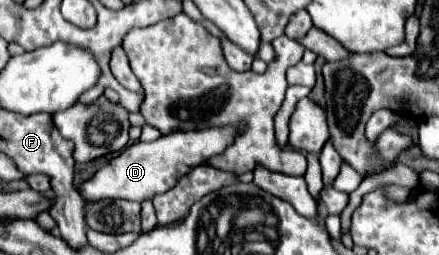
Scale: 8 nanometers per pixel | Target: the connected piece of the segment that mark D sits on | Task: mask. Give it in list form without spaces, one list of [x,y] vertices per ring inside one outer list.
[[[223,125],[195,131],[173,131],[169,135],[161,135],[157,141],[151,143],[135,141],[133,145],[123,149],[121,155],[117,155],[105,167],[101,167],[79,189],[87,201],[95,201],[97,197],[121,197],[129,201],[145,201],[149,197],[169,191],[195,165],[207,163],[211,157],[223,153],[229,145],[233,145],[235,137],[237,129],[233,125]]]

